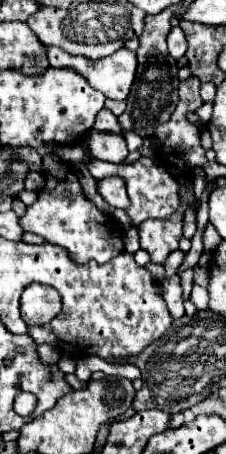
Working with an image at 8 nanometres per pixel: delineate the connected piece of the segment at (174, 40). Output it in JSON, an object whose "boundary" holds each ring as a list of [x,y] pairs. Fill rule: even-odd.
{"boundary":[[[172,27],[170,35],[168,35],[168,53],[174,57],[174,59],[180,59],[184,57],[188,51],[188,41],[186,41],[186,35],[180,27]]]}

